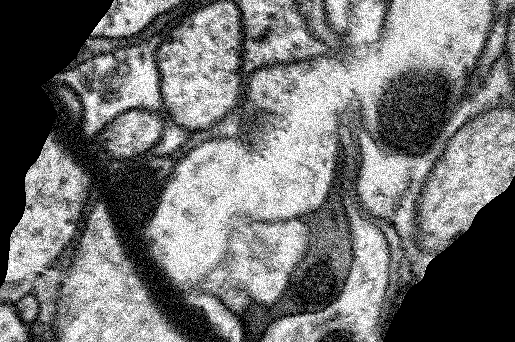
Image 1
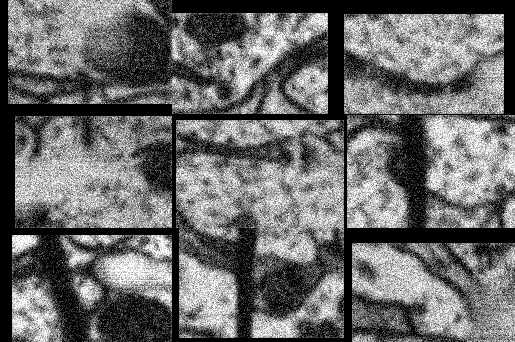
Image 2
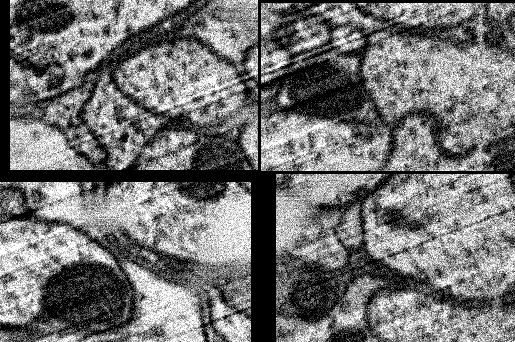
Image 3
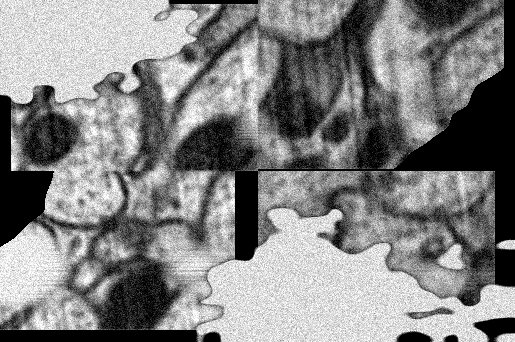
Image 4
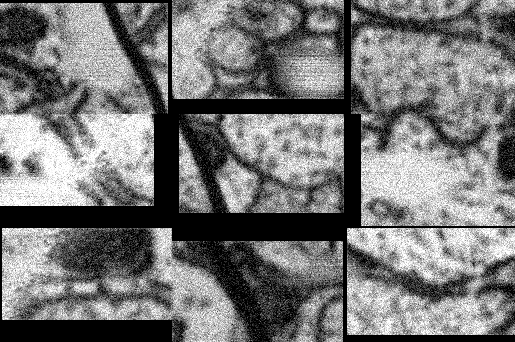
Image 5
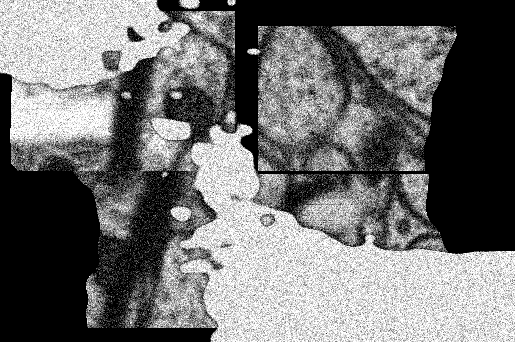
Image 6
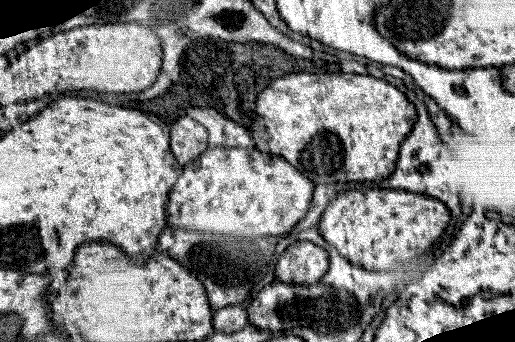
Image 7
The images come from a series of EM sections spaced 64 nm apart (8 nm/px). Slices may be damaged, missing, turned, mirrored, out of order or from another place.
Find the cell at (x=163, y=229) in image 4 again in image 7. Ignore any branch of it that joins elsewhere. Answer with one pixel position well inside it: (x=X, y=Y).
(x=304, y=263)

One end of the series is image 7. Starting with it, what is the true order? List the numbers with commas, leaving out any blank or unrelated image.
7, 6, 5, 4, 3, 2, 1

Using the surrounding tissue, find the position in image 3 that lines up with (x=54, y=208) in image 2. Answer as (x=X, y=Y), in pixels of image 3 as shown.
(x=421, y=208)

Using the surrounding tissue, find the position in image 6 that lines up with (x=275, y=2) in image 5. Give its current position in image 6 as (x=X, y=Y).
(x=388, y=190)

